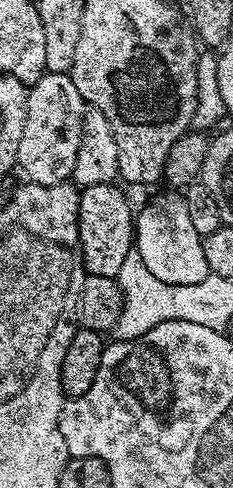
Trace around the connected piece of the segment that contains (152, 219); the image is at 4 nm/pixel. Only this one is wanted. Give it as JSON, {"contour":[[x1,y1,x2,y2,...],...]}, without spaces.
{"contour":[[151,199,140,211,138,208,134,220,134,246,141,253,141,261,149,273,166,283,196,283,209,274,202,242,187,239,189,224,187,212,182,206,163,207,161,200]]}

